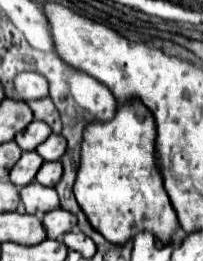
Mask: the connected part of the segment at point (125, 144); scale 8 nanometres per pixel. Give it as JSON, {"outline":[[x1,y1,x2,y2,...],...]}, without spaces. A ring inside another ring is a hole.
{"outline":[[132,100,128,104,120,104,118,112,108,122,92,122,84,130,82,140,82,158,74,184,74,196,90,220,90,224,112,244,124,244,136,236,136,232,146,230,154,234,162,244,174,242,174,232,178,228,176,212,170,204,170,198,164,190,164,180,160,172,160,164,156,158,156,124,152,112,142,106,142,102]]}

